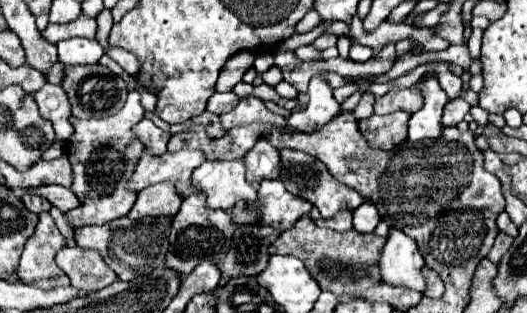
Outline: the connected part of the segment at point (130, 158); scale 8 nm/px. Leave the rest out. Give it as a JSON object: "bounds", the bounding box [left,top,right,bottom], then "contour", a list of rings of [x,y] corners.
{"bounds":[64,90,144,228],"contour":[[[136,90],[128,94],[124,108],[112,118],[104,120],[96,118],[76,120],[74,116],[70,118],[76,132],[66,144],[66,154],[74,170],[72,192],[80,198],[80,206],[64,214],[66,222],[72,228],[106,224],[130,212],[132,204],[136,202],[136,192],[128,192],[126,186],[140,154],[144,152],[142,142],[132,132],[132,126],[140,122],[140,118],[144,118],[144,108],[140,104],[140,94]]]}

